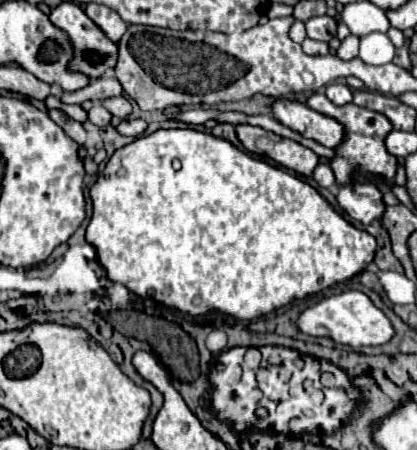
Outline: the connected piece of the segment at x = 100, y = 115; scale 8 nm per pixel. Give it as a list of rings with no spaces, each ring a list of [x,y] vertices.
[[[96,101],[96,103],[94,103],[94,107],[88,111],[88,119],[90,119],[94,125],[98,125],[98,127],[106,127],[106,125],[110,125],[112,115],[110,115],[110,111],[108,111],[108,109],[104,109],[104,107],[102,107],[102,103],[100,103],[100,101]]]

